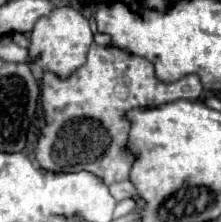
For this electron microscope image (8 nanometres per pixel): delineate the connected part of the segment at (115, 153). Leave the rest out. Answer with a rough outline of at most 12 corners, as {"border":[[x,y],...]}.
{"border":[[92,44],[72,76],[44,72],[36,160],[128,178],[130,108],[198,100],[188,74]]}

